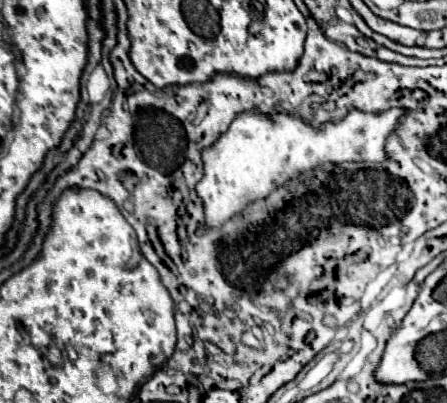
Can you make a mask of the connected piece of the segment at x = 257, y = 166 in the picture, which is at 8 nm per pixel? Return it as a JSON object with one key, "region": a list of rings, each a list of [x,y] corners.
{"region":[[[393,108],[381,114],[365,114],[353,110],[345,120],[337,124],[323,124],[317,130],[307,126],[303,120],[285,114],[265,116],[257,110],[239,114],[229,132],[223,134],[211,148],[203,150],[205,174],[197,184],[197,194],[205,202],[207,226],[229,220],[233,214],[241,212],[247,202],[267,196],[277,184],[321,162],[385,160],[385,140],[397,126],[401,114],[401,108]]]}

